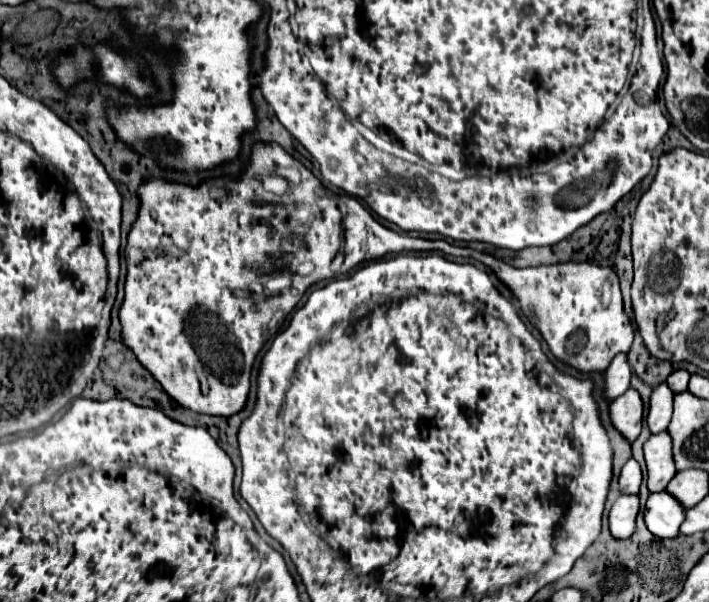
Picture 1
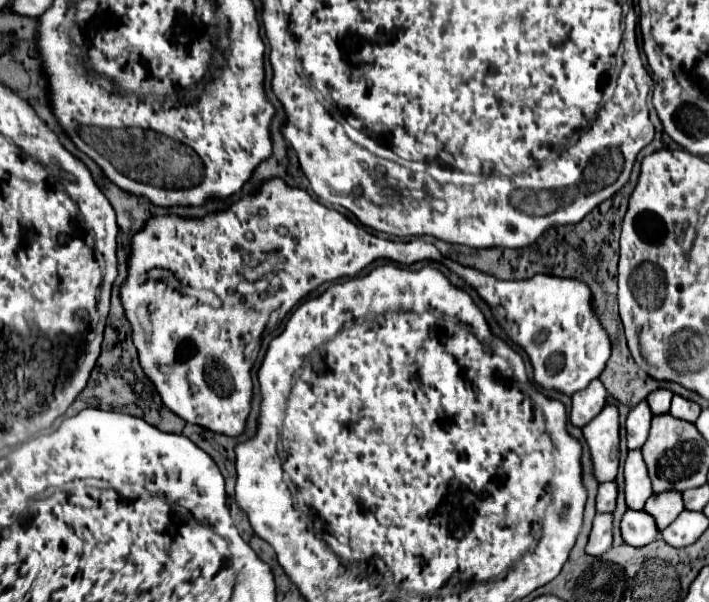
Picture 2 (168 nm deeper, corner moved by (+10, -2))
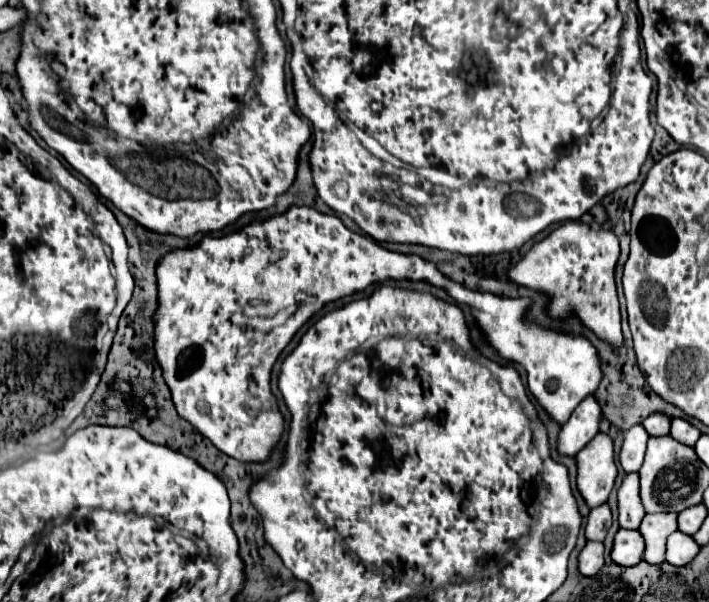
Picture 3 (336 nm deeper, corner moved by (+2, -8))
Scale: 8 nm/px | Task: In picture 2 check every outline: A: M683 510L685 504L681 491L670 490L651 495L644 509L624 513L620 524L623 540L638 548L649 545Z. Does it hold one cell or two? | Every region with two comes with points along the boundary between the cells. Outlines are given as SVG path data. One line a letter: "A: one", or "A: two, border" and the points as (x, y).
A: two, border (644, 507), (653, 519), (660, 531)

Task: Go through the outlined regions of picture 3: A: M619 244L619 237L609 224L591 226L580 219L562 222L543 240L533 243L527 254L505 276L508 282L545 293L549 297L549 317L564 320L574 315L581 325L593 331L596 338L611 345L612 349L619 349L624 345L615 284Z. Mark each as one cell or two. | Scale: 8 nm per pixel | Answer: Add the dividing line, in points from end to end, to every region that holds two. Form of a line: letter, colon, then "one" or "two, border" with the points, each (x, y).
A: one

